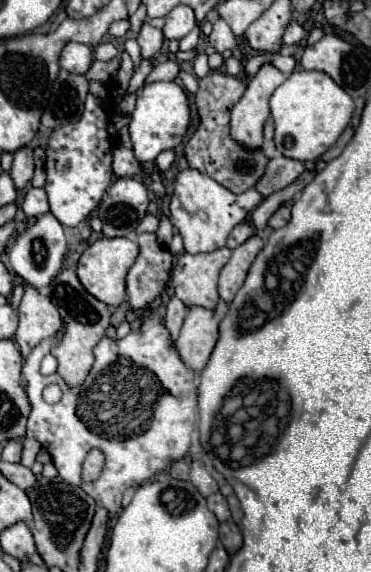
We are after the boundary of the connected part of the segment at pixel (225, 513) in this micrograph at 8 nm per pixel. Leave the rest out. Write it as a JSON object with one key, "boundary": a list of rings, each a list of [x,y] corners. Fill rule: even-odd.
{"boundary":[[[213,493],[213,495],[209,495],[209,497],[207,497],[207,505],[209,505],[209,509],[217,515],[219,521],[225,521],[225,519],[231,517],[227,499],[225,499],[221,493]]]}

